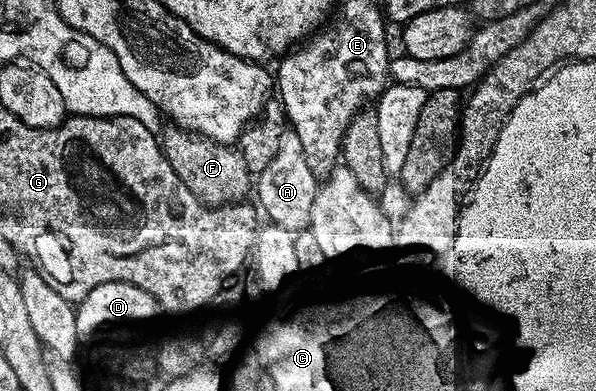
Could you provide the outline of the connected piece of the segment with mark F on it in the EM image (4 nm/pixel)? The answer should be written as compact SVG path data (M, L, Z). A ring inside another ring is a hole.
M172 125L164 127L165 135L160 135L159 145L165 151L165 158L171 168L181 174L182 180L197 193L198 198L213 204L229 204L234 200L241 200L248 190L250 193L251 171L240 148L209 138L206 134L184 125Z

